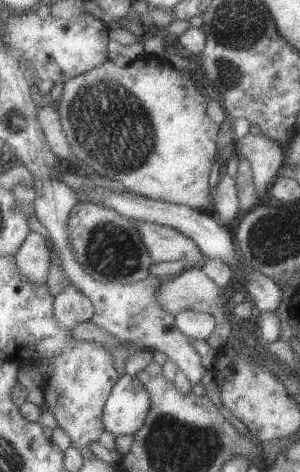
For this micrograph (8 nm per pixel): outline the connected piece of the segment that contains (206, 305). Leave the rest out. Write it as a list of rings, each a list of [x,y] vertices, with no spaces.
[[[185,267],[183,271],[175,275],[173,279],[165,281],[158,285],[155,290],[154,298],[156,304],[162,307],[168,314],[176,316],[179,312],[189,310],[192,312],[201,312],[214,317],[215,328],[210,335],[209,344],[212,347],[220,348],[224,340],[230,337],[230,323],[227,321],[228,308],[222,298],[222,288],[218,288],[199,268]]]

